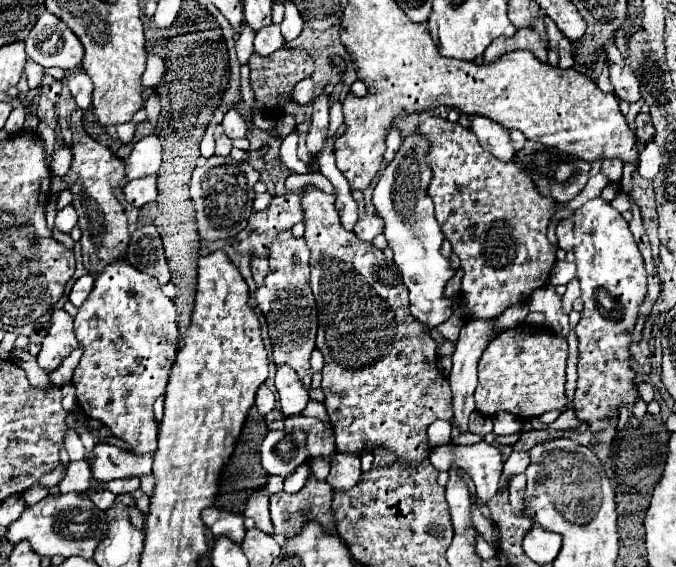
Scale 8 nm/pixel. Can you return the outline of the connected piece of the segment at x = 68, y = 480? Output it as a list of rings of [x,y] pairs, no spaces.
[[[85,461],[71,463],[65,479],[59,483],[61,493],[69,493],[69,491],[85,493],[85,491],[89,491],[89,487],[91,487],[91,467]]]

